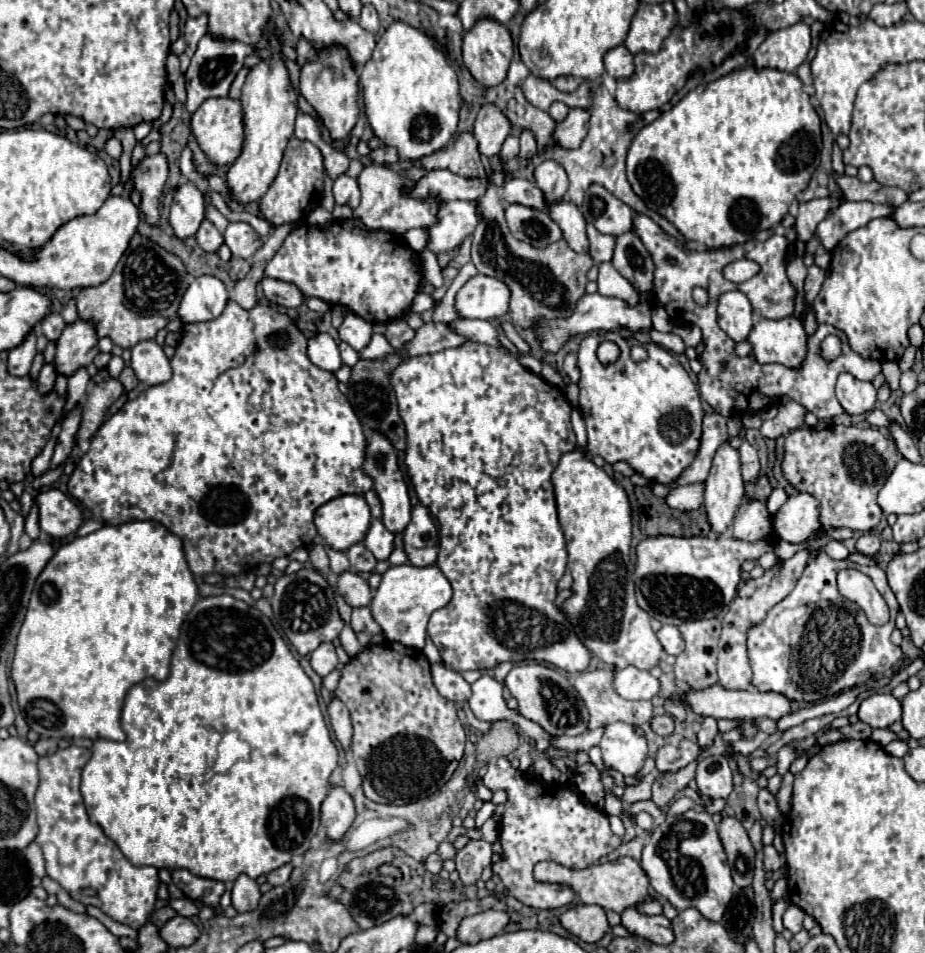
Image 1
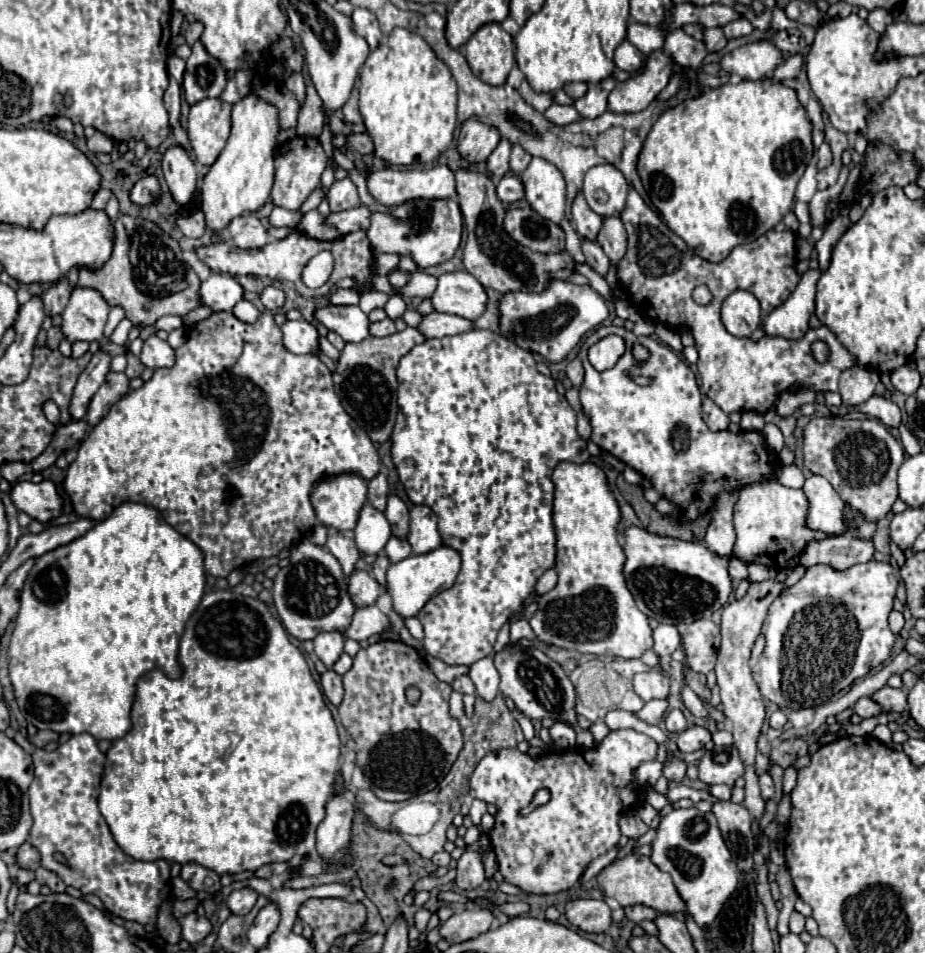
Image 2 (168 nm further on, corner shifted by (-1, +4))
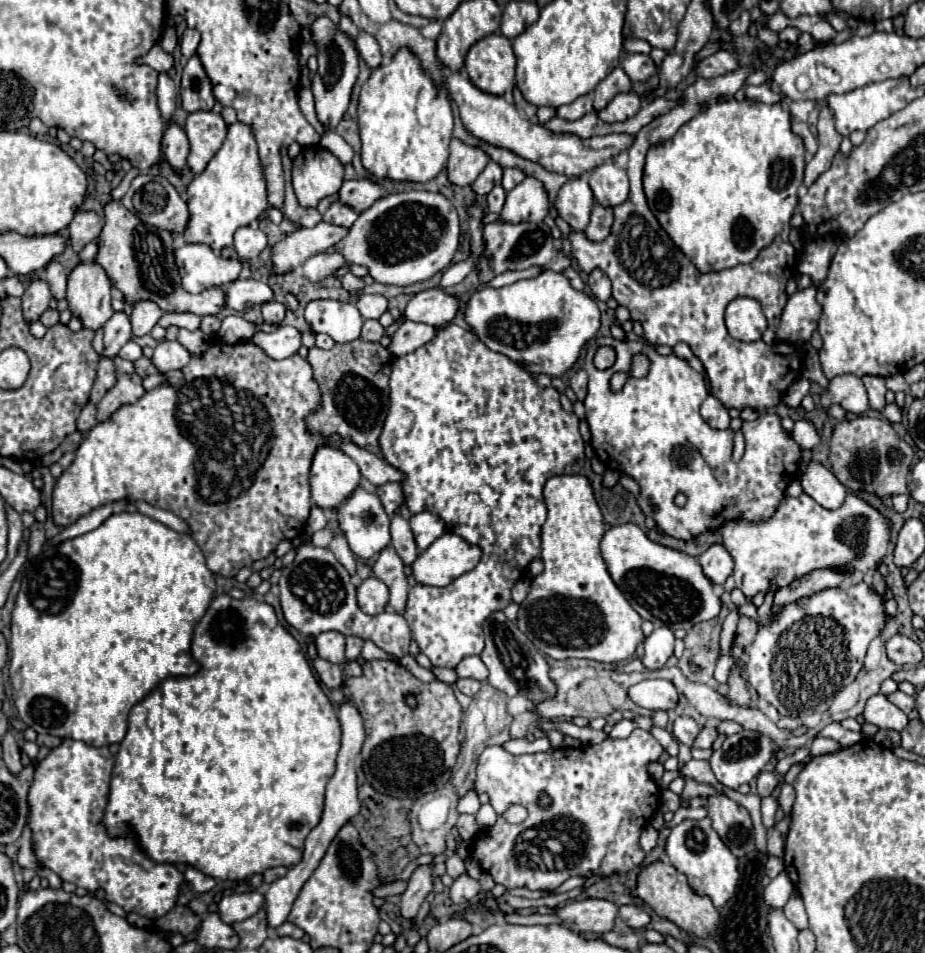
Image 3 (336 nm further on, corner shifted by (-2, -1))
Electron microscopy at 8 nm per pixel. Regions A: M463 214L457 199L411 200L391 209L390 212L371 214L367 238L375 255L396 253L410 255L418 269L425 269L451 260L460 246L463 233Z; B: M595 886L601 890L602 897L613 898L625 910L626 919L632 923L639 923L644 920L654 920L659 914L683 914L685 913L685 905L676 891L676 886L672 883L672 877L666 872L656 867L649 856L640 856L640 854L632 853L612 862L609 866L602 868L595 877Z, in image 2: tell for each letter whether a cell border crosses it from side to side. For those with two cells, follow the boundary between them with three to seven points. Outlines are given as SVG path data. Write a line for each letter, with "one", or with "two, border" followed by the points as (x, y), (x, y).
A: one
B: two, border (623, 908), (627, 905), (643, 904), (652, 907), (659, 913)

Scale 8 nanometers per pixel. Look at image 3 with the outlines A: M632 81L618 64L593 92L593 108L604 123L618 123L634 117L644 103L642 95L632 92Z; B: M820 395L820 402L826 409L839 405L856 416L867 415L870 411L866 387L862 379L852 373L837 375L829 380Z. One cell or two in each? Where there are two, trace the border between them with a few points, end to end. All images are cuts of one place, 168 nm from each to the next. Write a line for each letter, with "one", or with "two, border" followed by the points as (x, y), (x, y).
A: two, border (631, 92), (619, 92), (597, 112)
B: one

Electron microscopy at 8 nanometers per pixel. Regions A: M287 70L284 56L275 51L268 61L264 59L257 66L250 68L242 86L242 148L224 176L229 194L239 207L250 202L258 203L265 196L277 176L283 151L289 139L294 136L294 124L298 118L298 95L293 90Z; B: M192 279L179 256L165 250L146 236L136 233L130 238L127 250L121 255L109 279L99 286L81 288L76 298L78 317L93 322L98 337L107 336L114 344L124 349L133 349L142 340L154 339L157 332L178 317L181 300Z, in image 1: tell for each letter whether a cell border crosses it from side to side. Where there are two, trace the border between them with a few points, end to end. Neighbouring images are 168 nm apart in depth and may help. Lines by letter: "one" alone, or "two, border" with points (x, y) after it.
A: one
B: one

